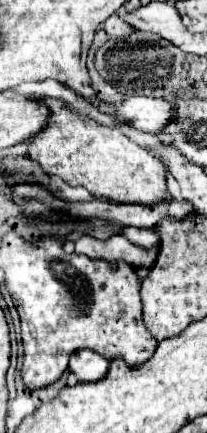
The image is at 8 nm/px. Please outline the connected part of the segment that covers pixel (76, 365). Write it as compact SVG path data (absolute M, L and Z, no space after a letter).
M78 350L70 356L70 372L76 374L80 382L98 382L106 376L110 362L92 350Z

